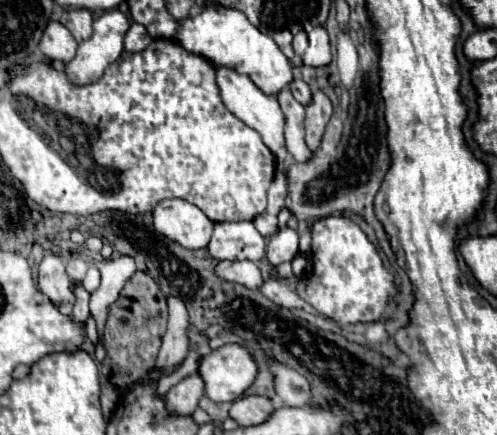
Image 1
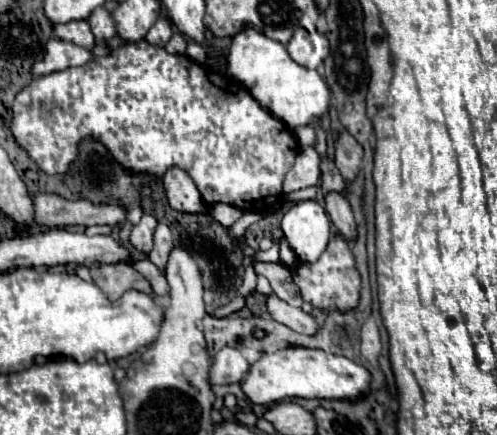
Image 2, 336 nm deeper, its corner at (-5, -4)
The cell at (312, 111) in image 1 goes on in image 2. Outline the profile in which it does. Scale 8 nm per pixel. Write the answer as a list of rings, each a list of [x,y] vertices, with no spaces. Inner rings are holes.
[[[343,132],[335,142],[335,166],[339,168],[341,176],[347,182],[353,182],[355,176],[359,174],[361,158],[363,158],[361,144],[349,132]]]

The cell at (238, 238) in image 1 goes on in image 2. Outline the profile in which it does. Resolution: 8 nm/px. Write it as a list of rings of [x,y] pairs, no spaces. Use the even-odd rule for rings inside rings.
[[[259,262],[259,264],[255,264],[255,272],[269,280],[269,284],[273,288],[273,294],[279,296],[281,300],[285,300],[287,304],[297,306],[297,308],[303,304],[299,286],[293,282],[291,270],[287,266],[283,266],[281,262],[277,262],[277,264]]]

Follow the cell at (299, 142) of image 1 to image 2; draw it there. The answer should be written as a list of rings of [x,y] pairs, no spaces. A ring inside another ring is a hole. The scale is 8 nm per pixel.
[[[331,192],[331,194],[325,196],[325,204],[327,204],[327,214],[333,220],[339,234],[345,240],[355,240],[357,238],[357,224],[355,224],[351,206],[345,200],[345,196],[341,196],[337,192]]]

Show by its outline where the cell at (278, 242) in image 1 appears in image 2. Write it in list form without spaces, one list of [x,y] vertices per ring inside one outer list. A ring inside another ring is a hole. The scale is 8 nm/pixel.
[[[315,200],[295,202],[283,216],[283,234],[301,262],[315,262],[331,238],[331,220]]]

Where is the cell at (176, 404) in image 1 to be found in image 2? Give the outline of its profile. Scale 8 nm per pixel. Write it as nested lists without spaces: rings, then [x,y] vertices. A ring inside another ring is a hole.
[[[223,348],[215,354],[211,366],[211,384],[233,384],[241,382],[251,364],[241,356],[237,348]]]

